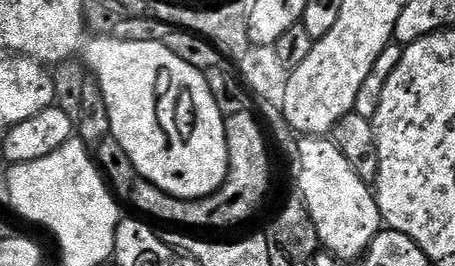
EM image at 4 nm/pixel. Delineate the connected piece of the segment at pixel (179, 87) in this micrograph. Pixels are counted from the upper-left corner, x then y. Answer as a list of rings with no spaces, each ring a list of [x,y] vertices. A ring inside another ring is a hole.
[[[92,37],[89,39],[89,43],[84,47],[83,62],[86,64],[89,72],[92,73],[93,71],[96,74],[94,76],[95,82],[99,84],[102,97],[105,98],[106,109],[109,111],[111,138],[116,139],[118,145],[122,145],[122,149],[126,149],[126,157],[130,157],[137,176],[142,179],[148,179],[158,189],[164,190],[167,194],[173,195],[178,199],[200,199],[214,194],[227,179],[228,155],[226,131],[228,130],[228,124],[226,117],[219,111],[214,93],[211,92],[207,74],[194,69],[194,65],[186,65],[186,61],[182,61],[182,57],[178,57],[178,53],[170,53],[170,49],[166,49],[166,45],[163,42],[130,41],[113,37]]]

